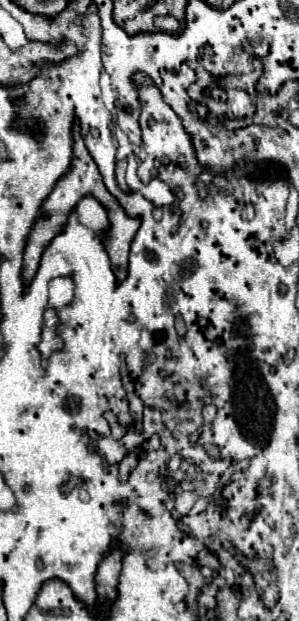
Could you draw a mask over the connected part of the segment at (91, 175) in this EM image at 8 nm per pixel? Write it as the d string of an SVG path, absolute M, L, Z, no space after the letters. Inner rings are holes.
M78 120L72 122L72 168L56 182L56 188L50 192L47 199L42 205L42 217L38 218L32 226L32 232L28 234L28 240L26 240L26 246L24 246L24 260L22 260L22 280L24 284L30 284L32 278L36 276L36 270L40 266L40 258L42 258L42 252L44 248L48 248L48 244L52 242L54 236L58 236L64 226L66 226L66 220L70 216L70 212L76 207L76 205L84 198L84 196L94 196L102 206L106 204L106 200L110 200L110 192L106 190L102 178L100 178L100 172L98 172L98 166L96 162L92 160L90 152L86 150L84 142L82 142L82 136L80 136L80 126L78 126Z

